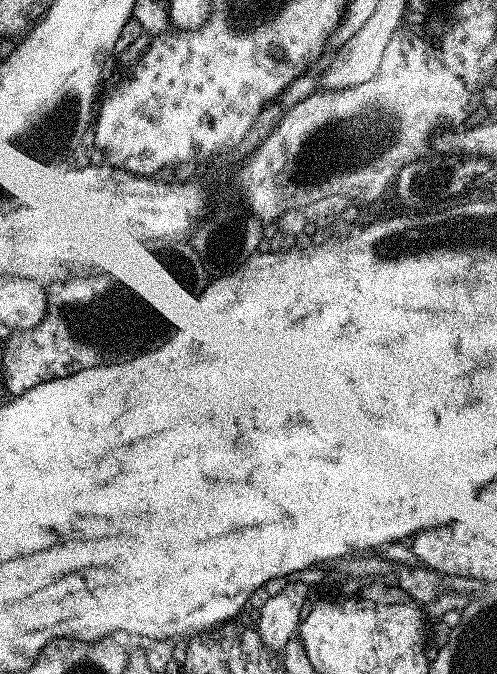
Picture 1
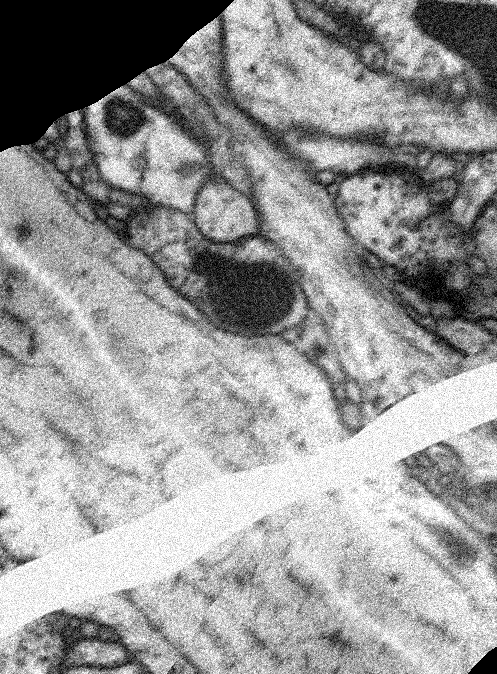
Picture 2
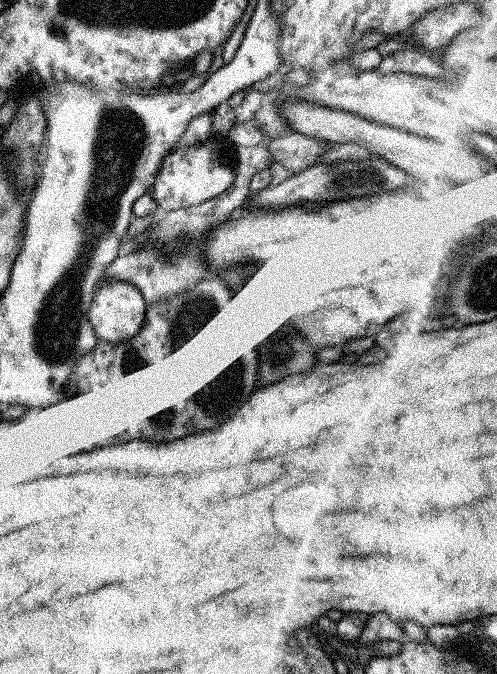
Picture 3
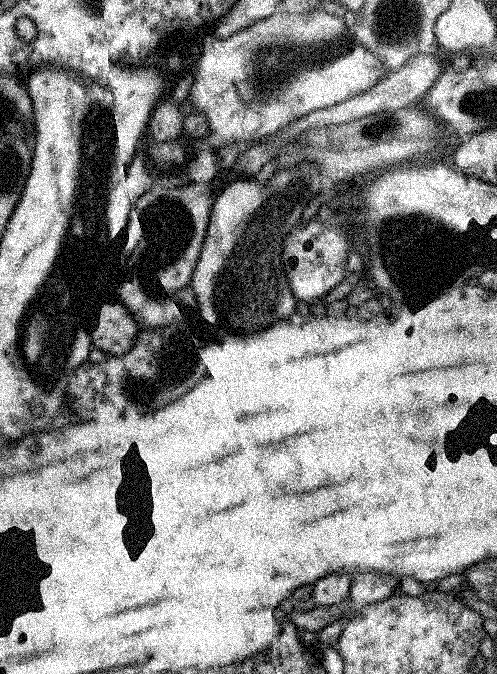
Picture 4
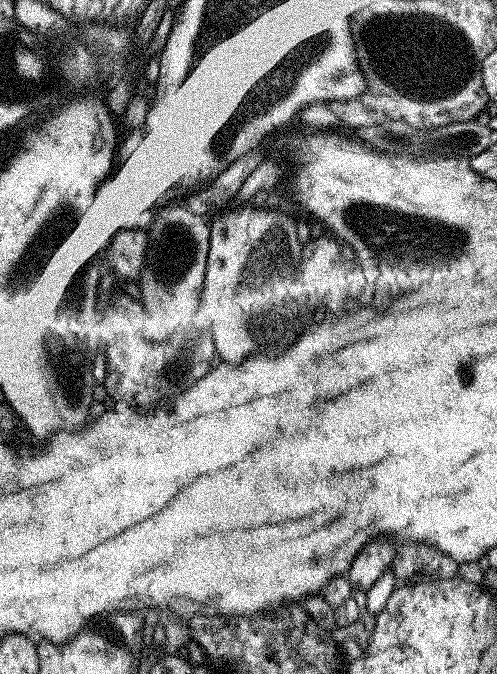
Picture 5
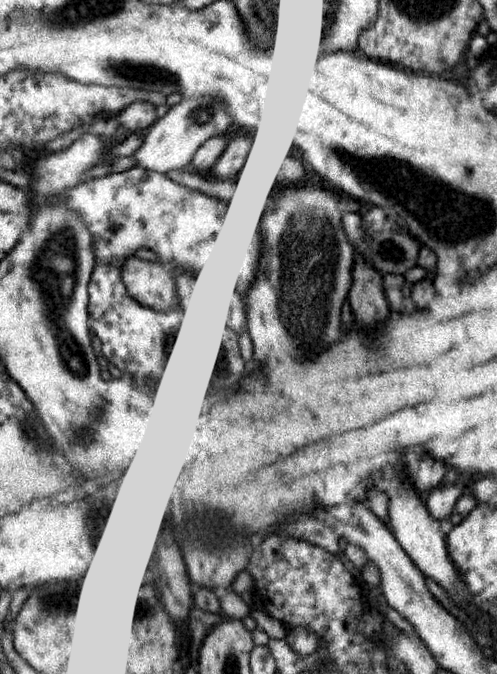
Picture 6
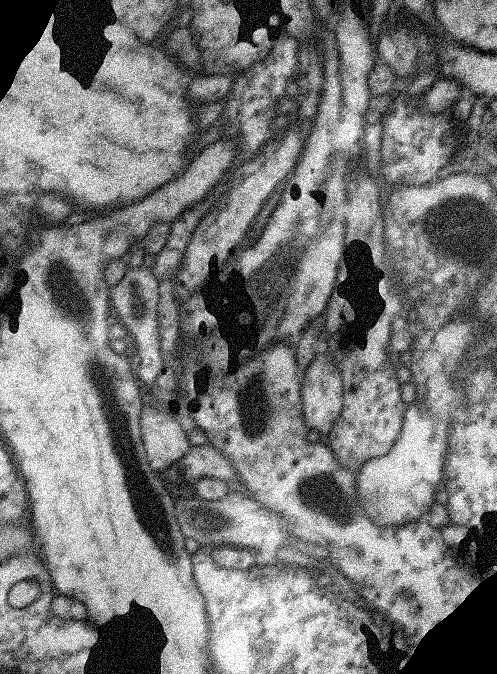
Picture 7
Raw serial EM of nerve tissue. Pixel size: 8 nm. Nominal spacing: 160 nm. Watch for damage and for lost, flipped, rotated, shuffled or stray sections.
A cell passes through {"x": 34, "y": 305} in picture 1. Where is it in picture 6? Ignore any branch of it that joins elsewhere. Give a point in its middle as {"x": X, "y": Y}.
{"x": 151, "y": 283}

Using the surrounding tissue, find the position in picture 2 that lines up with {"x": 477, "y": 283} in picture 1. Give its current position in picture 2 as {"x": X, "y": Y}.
{"x": 427, "y": 602}

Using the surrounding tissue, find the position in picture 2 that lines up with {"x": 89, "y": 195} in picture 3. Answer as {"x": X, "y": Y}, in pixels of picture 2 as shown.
{"x": 310, "y": 141}

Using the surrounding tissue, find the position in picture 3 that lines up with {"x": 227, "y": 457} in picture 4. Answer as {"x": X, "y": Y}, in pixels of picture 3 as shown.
{"x": 256, "y": 485}

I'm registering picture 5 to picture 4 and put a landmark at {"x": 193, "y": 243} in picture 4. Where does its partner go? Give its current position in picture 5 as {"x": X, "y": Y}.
{"x": 200, "y": 257}

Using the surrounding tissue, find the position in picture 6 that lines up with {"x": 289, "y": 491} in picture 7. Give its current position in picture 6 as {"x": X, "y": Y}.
{"x": 122, "y": 214}

